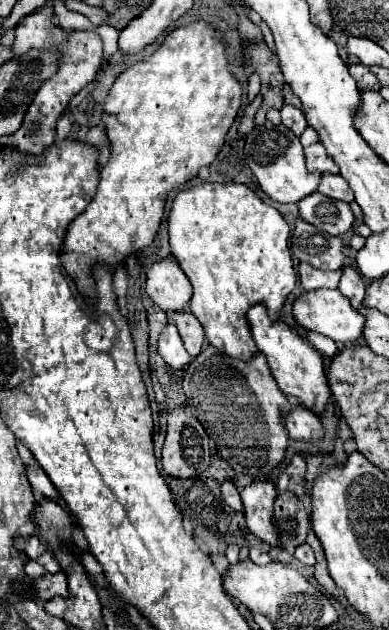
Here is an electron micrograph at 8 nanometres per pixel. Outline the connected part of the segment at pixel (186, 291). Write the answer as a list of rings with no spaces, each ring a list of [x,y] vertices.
[[[173,255],[147,267],[147,293],[163,311],[181,311],[191,299],[191,283]]]

